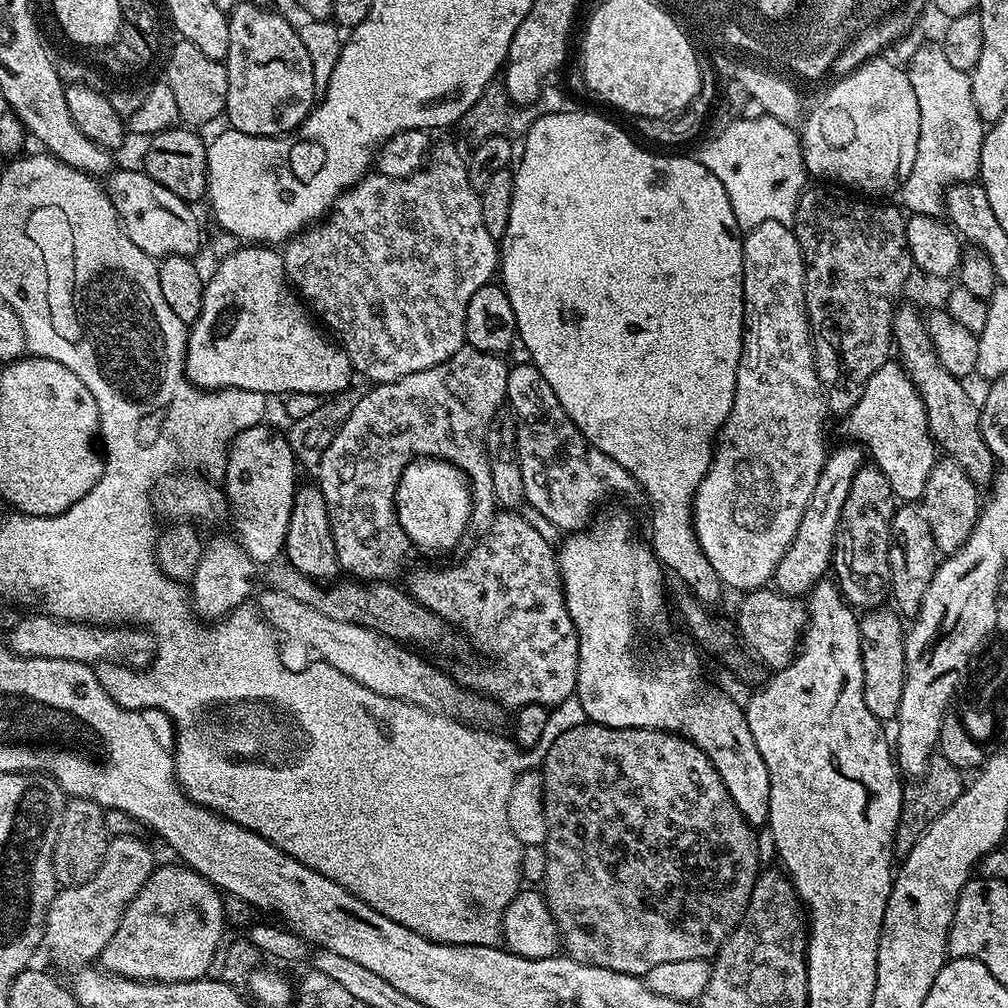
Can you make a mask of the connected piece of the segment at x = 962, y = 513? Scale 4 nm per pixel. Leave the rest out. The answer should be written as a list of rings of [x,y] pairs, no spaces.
[[[947,458],[937,459],[930,470],[930,478],[926,478],[926,490],[922,501],[922,511],[926,522],[930,522],[930,530],[934,534],[937,553],[951,554],[956,552],[970,538],[980,517],[982,496],[978,493],[978,486],[958,462]]]

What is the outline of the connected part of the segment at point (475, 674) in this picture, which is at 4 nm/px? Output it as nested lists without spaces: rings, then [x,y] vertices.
[[[516,510],[497,511],[485,532],[488,533],[457,564],[448,564],[445,568],[414,569],[408,576],[406,591],[463,634],[469,645],[472,643],[482,655],[492,659],[489,664],[480,664],[459,673],[458,679],[465,688],[495,700],[505,710],[531,704],[555,709],[555,704],[573,699],[578,682],[578,634],[570,610],[566,608],[560,567],[556,561],[557,549]]]

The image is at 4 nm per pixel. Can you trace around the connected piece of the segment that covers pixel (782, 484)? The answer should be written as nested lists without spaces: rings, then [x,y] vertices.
[[[773,220],[762,222],[762,226],[747,229],[744,236],[744,345],[738,362],[734,406],[726,422],[720,427],[720,434],[714,441],[710,470],[706,470],[706,478],[702,478],[696,491],[696,499],[692,502],[692,521],[696,527],[696,537],[702,546],[702,554],[706,554],[710,566],[714,566],[720,583],[729,589],[737,588],[737,593],[743,594],[754,588],[765,587],[775,577],[778,562],[782,562],[782,558],[790,550],[794,534],[798,534],[798,525],[802,523],[802,514],[806,514],[806,502],[810,502],[814,485],[818,482],[818,474],[822,474],[826,455],[824,416],[826,417],[826,401],[816,373],[816,355],[812,352],[812,327],[808,325],[808,311],[804,301],[804,255],[798,246],[796,233],[789,225]]]

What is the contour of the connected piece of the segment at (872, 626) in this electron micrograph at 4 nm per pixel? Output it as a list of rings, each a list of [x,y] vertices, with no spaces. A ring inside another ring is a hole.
[[[881,606],[865,611],[859,617],[859,622],[866,706],[870,709],[870,714],[874,714],[874,718],[881,722],[895,721],[906,678],[905,621],[891,607]]]

